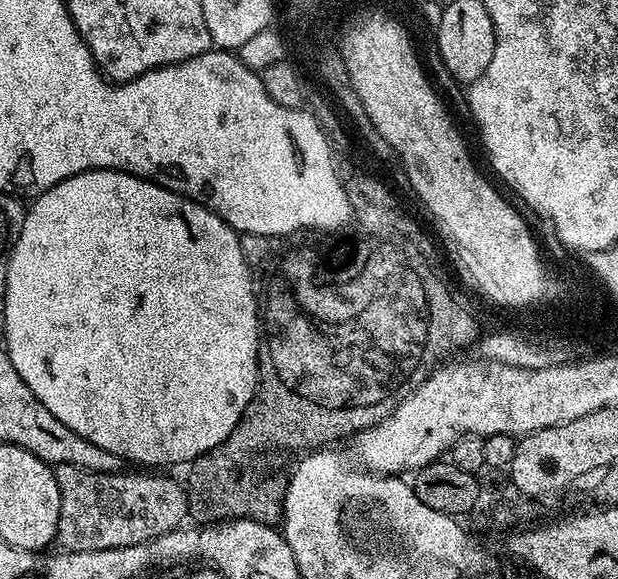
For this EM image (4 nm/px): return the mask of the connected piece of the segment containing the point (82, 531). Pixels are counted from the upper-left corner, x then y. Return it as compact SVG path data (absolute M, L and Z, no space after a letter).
M71 465L53 466L56 483L60 487L60 519L58 520L57 544L63 550L108 551L112 547L132 547L156 539L179 528L187 520L190 508L181 480L173 481L162 471L134 471L138 473L93 473Z

